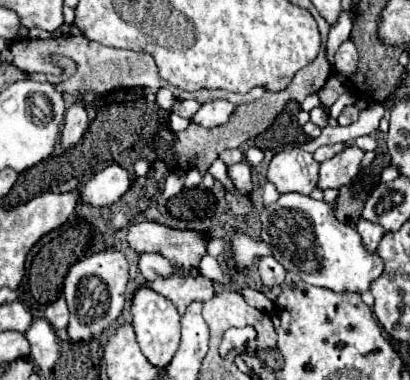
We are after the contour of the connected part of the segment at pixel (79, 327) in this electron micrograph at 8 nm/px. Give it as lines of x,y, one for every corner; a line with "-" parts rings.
105,249
95,255
83,257
69,267
65,275
65,299
71,311
71,321
67,333
73,341
89,341
101,331
109,329
123,311
125,305
125,287
129,283
129,263
123,251

